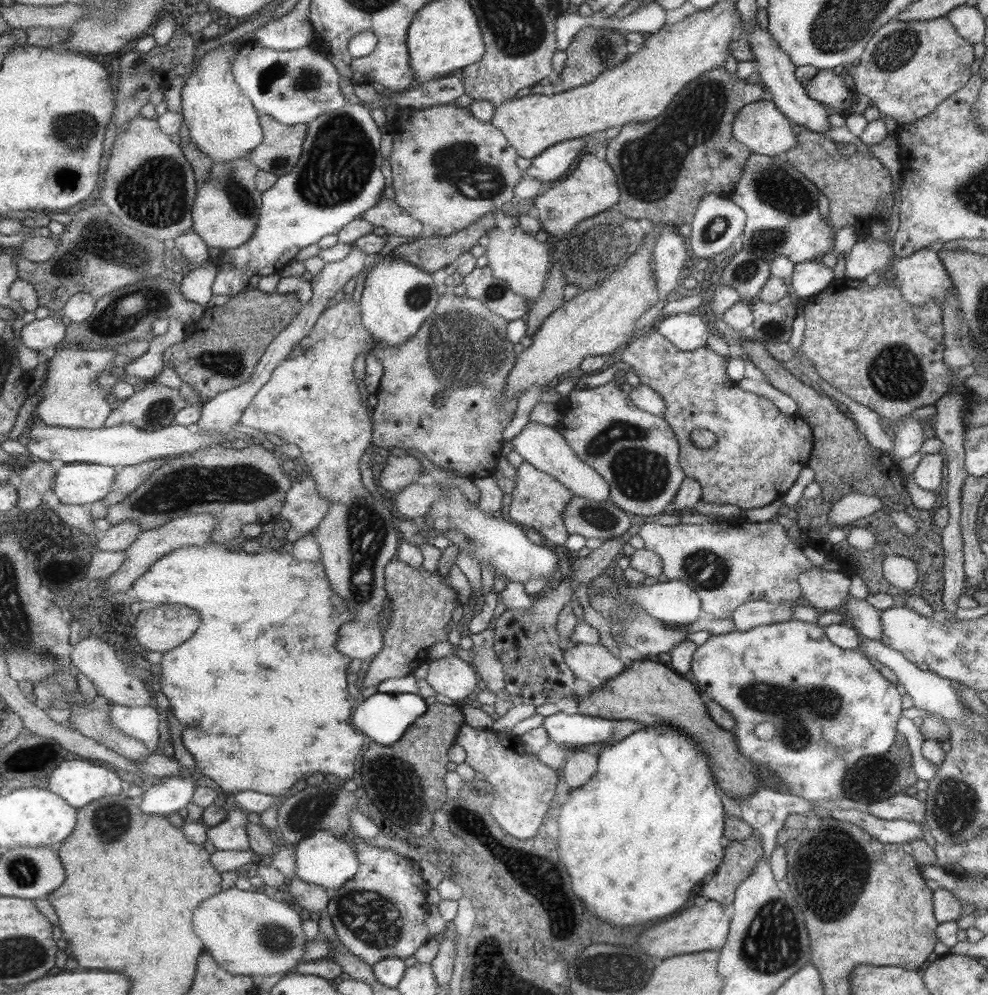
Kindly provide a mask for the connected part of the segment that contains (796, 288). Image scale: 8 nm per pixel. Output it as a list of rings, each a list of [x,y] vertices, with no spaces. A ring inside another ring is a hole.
[[[818,260],[803,261],[794,264],[792,270],[791,288],[794,298],[811,297],[819,294],[834,279],[832,268]]]

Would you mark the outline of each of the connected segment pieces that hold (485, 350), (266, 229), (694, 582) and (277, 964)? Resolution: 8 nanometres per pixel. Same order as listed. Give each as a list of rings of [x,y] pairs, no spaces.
[[[452,291],[440,296],[436,309],[428,319],[424,320],[424,324],[420,326],[419,332],[410,338],[407,342],[398,345],[390,345],[385,341],[377,341],[372,352],[379,359],[379,362],[384,366],[384,375],[379,392],[375,395],[379,400],[373,412],[374,435],[372,445],[381,450],[390,450],[391,448],[415,448],[419,452],[423,452],[427,459],[433,464],[458,472],[463,477],[472,480],[476,478],[491,477],[493,474],[498,474],[496,468],[497,461],[500,456],[500,448],[503,443],[503,432],[505,425],[513,418],[514,406],[517,402],[517,397],[512,397],[510,400],[500,402],[500,396],[504,393],[505,382],[507,376],[511,372],[515,364],[515,354],[513,354],[513,344],[507,340],[505,329],[508,321],[501,318],[499,315],[494,315],[488,307],[481,302],[481,299],[471,298],[466,294],[458,296]]]
[[[361,103],[347,105],[341,111],[323,114],[308,126],[307,139],[302,158],[290,174],[278,178],[276,186],[263,192],[261,218],[254,236],[239,250],[223,250],[223,265],[213,287],[215,296],[233,297],[242,292],[257,289],[263,276],[280,273],[297,254],[316,244],[323,236],[337,235],[349,222],[377,206],[384,198],[385,176],[381,172],[384,154],[382,153],[382,129],[375,123],[372,106]]]
[[[743,513],[724,522],[704,522],[698,525],[659,524],[650,521],[640,527],[637,534],[643,539],[644,548],[656,552],[663,560],[662,574],[668,579],[679,579],[698,594],[700,610],[713,619],[730,619],[732,613],[750,601],[764,601],[775,605],[795,603],[801,596],[797,577],[811,568],[811,562],[801,554],[797,545],[789,541],[786,529],[774,520],[750,523]]]
[[[233,887],[223,890],[208,898],[195,910],[196,933],[205,944],[205,951],[211,953],[225,970],[236,975],[287,975],[297,966],[305,954],[307,937],[303,933],[303,918],[289,908],[290,901],[277,902],[271,897],[269,890],[264,888],[257,891],[240,890]]]

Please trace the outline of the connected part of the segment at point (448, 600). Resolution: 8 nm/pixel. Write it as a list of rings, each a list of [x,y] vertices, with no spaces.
[[[400,559],[388,562],[386,570],[386,592],[391,618],[384,632],[384,650],[369,664],[364,678],[365,686],[379,686],[389,679],[412,675],[423,663],[429,663],[429,648],[437,642],[447,641],[446,626],[451,622],[453,610],[459,604],[459,594],[441,579],[437,571],[429,574],[423,568],[413,568]]]

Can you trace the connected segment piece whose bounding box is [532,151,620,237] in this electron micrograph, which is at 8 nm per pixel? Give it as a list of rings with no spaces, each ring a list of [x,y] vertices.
[[[591,151],[581,154],[576,168],[569,173],[568,177],[554,187],[540,194],[533,201],[533,208],[537,208],[540,228],[553,236],[563,236],[576,228],[581,221],[603,213],[607,208],[620,198],[620,188],[615,184],[612,168],[605,161],[597,160]]]

